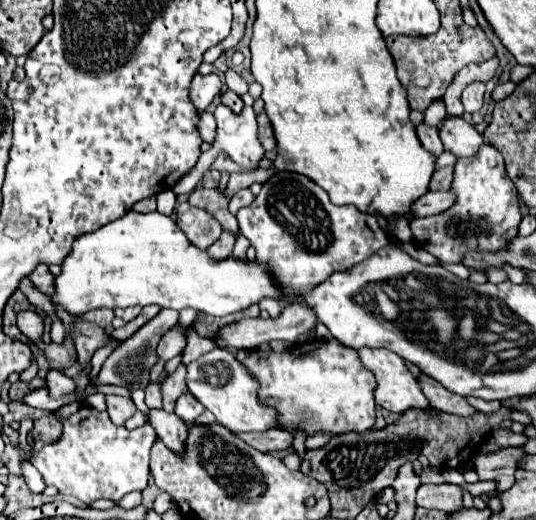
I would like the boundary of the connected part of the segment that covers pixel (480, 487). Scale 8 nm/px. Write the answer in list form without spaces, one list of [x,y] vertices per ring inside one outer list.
[[[477,481],[473,485],[465,485],[465,489],[475,497],[475,495],[485,495],[485,493],[497,491],[497,483],[495,481]]]

